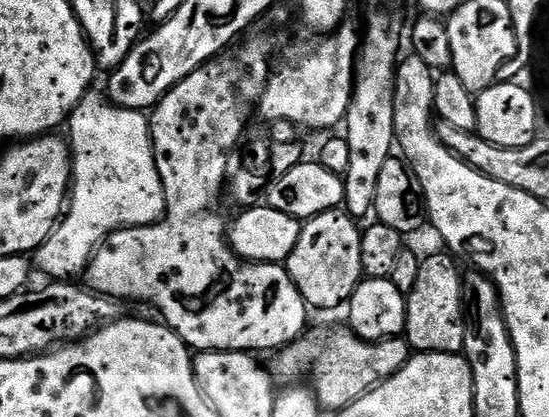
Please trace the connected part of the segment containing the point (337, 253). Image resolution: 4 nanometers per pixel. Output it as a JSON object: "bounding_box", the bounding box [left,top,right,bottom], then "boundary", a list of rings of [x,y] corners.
{"bounding_box":[286,210,364,311],"boundary":[[[346,210],[321,211],[310,216],[301,229],[301,237],[297,237],[297,245],[293,245],[293,253],[289,253],[286,261],[286,269],[293,285],[301,293],[301,297],[307,302],[308,308],[319,311],[331,311],[334,307],[342,308],[350,300],[351,294],[357,289],[357,285],[364,278],[361,269],[361,237],[363,236],[360,224],[356,216],[348,215]]]}

